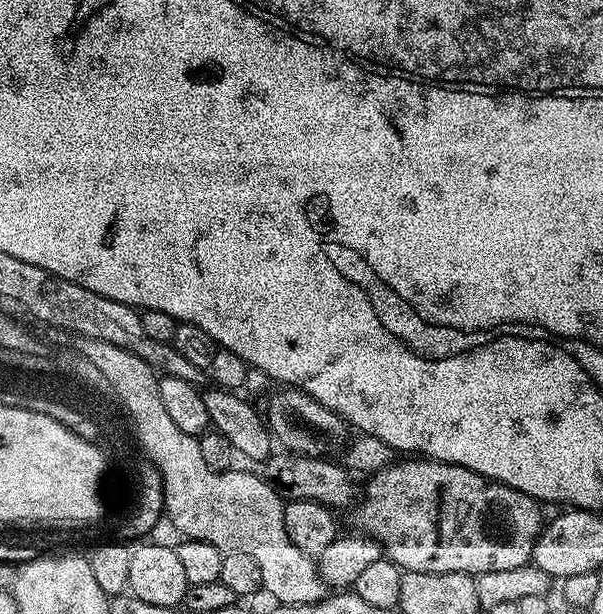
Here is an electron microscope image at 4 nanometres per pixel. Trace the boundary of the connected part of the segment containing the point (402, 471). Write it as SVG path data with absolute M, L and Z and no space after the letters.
M411 456L406 459L408 462L396 460L391 465L372 473L366 480L367 487L361 490L364 494L363 503L359 506L359 526L368 538L375 539L383 547L383 553L388 562L394 562L400 570L406 572L433 572L434 574L446 574L447 572L461 572L478 576L485 572L505 572L505 568L521 568L532 561L535 552L535 541L539 539L539 534L545 525L544 511L536 499L531 498L525 492L515 490L512 486L506 486L503 482L493 482L483 478L479 474L474 474L469 468L454 466L448 462L437 462L434 458L422 456Z

